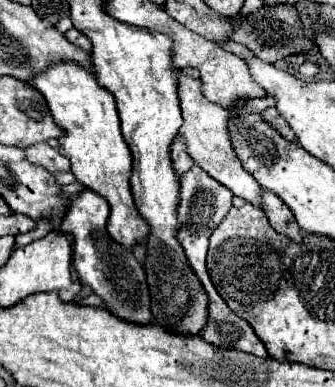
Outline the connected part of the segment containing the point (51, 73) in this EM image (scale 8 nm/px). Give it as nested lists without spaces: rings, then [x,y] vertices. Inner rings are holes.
[[[71,60],[49,64],[43,72],[27,80],[27,84],[45,96],[55,124],[65,130],[65,136],[59,138],[59,152],[71,160],[71,172],[75,174],[75,178],[85,188],[97,192],[109,202],[111,216],[107,222],[107,232],[127,248],[143,240],[149,234],[149,224],[141,220],[133,204],[129,188],[131,152],[121,134],[119,112],[113,94],[97,84],[89,68],[83,68],[81,64]]]

